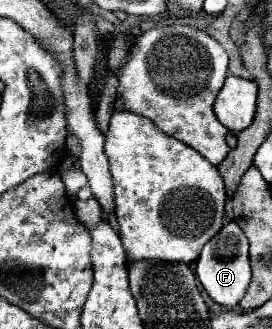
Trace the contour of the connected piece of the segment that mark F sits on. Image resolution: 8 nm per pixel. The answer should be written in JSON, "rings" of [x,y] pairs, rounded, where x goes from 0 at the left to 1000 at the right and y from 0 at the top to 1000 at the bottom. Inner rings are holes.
{"rings":[[[871,675],[827,681],[746,754],[724,790],[724,845],[739,851],[761,894],[813,930],[864,936],[893,894],[908,888],[923,851],[923,809],[915,809],[915,729],[901,705],[871,687]]]}

